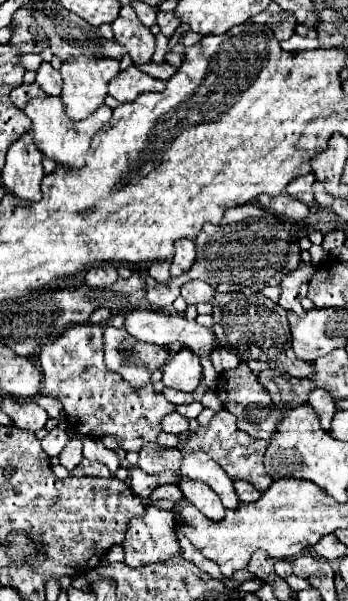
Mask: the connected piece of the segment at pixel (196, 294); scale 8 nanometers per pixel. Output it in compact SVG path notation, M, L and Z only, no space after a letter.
M189 281L181 287L181 297L187 301L187 305L211 301L213 295L215 295L215 289L211 285L207 285L205 281Z

